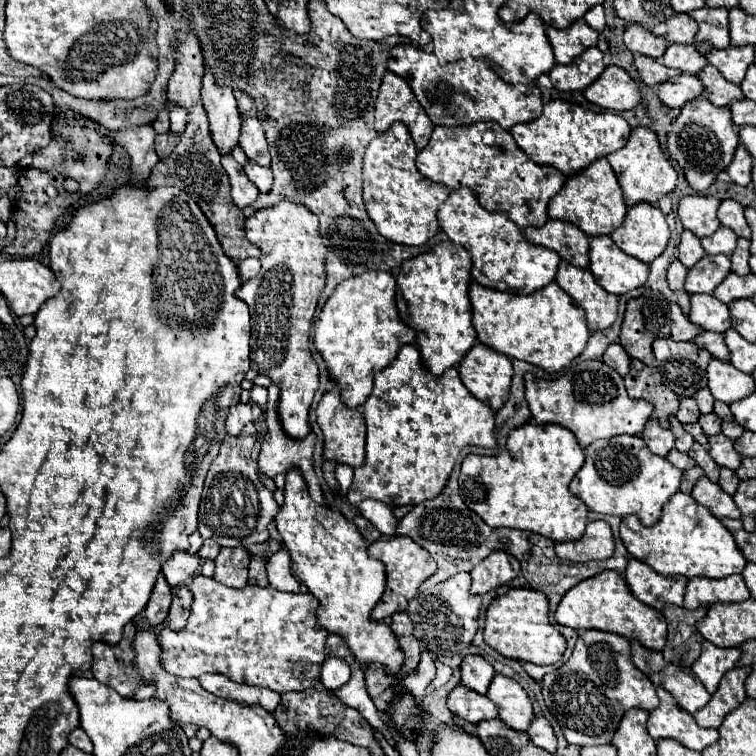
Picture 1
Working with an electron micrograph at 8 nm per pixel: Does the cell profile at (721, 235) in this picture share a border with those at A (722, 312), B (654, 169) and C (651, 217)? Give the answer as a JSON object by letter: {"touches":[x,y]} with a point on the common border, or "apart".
{"A":"apart","B":"apart","C":"apart"}

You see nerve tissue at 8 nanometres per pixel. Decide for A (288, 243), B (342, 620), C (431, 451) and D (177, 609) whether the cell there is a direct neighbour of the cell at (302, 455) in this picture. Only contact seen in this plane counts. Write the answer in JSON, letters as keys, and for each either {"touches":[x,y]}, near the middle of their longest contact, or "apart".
{"A":{"touches":[280,419]},"B":{"touches":[306,484]},"C":"apart","D":"apart"}

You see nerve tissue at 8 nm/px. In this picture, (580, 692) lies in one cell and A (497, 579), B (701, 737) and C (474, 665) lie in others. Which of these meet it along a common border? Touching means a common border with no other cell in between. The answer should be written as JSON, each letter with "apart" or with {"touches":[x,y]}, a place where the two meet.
{"A":"apart","B":{"touches":[658,699]},"C":"apart"}

